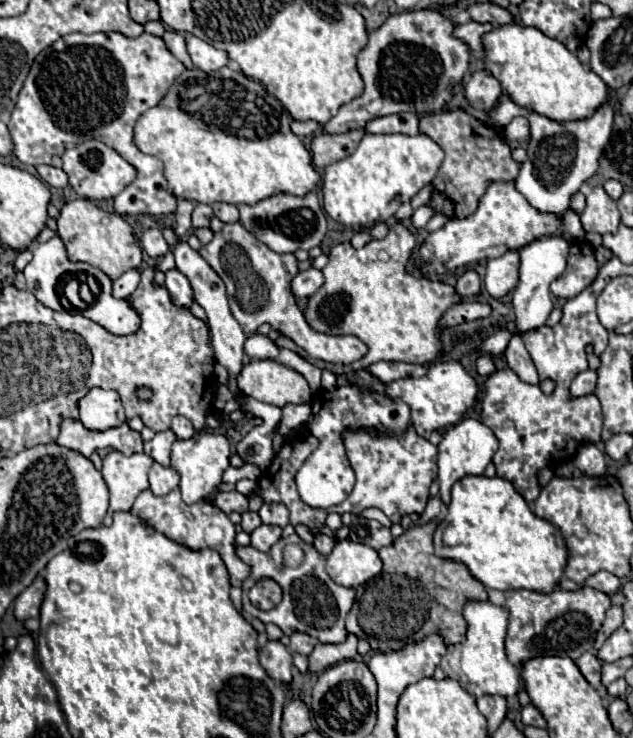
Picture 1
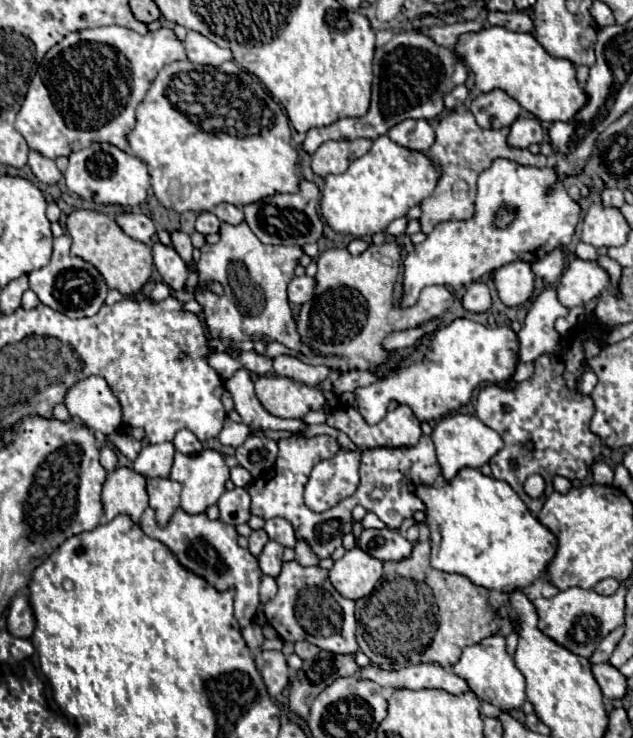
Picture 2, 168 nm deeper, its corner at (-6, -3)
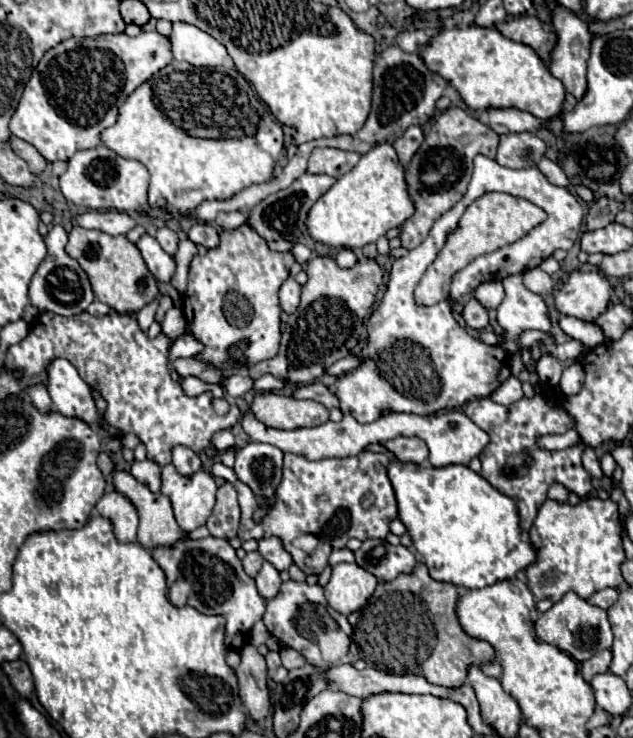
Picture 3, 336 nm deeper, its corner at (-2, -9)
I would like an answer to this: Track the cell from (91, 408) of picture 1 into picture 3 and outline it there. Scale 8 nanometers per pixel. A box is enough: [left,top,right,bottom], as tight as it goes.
[48,359,102,429]

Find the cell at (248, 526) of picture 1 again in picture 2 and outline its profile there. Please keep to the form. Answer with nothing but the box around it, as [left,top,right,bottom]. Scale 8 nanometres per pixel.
[248,529,268,557]

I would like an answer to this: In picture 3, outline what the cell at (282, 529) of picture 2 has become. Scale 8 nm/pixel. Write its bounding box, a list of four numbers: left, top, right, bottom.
[258,537,292,571]

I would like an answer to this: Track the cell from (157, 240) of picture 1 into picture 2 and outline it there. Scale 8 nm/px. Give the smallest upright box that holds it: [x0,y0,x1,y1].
[116,213,158,245]

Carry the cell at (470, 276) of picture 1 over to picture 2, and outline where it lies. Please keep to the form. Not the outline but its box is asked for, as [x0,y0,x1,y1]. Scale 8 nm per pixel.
[462,283,492,313]

